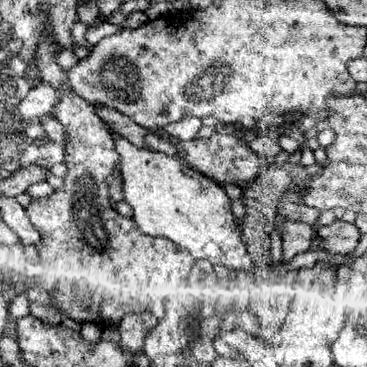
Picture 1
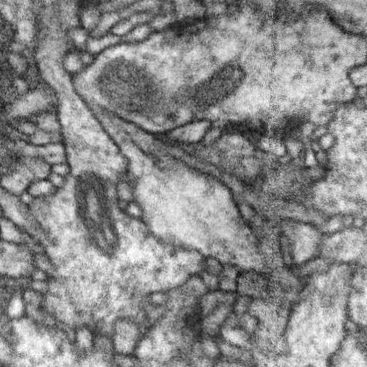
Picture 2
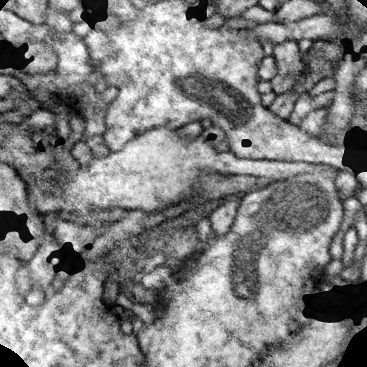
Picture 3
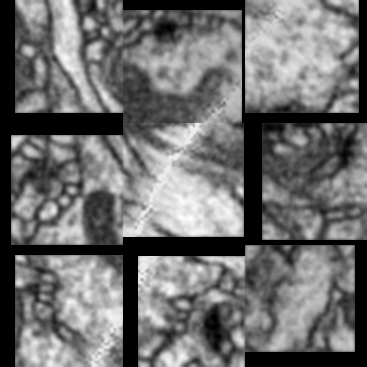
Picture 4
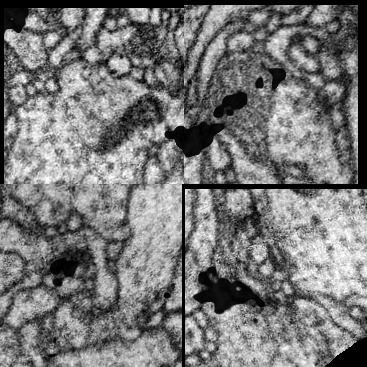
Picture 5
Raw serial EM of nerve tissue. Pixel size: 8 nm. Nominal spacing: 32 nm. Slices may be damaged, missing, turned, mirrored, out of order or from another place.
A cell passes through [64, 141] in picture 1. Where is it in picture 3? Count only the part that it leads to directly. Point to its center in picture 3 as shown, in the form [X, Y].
[314, 122]

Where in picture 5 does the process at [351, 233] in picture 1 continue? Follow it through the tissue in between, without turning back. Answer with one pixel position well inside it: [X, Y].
[189, 340]

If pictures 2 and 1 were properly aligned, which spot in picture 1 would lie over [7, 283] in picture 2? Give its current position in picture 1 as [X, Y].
[11, 279]

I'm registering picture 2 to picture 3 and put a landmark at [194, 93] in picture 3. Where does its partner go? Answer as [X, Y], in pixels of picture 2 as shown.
[109, 231]

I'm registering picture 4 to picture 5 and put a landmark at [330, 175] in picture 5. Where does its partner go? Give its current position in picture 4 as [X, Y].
[225, 47]

